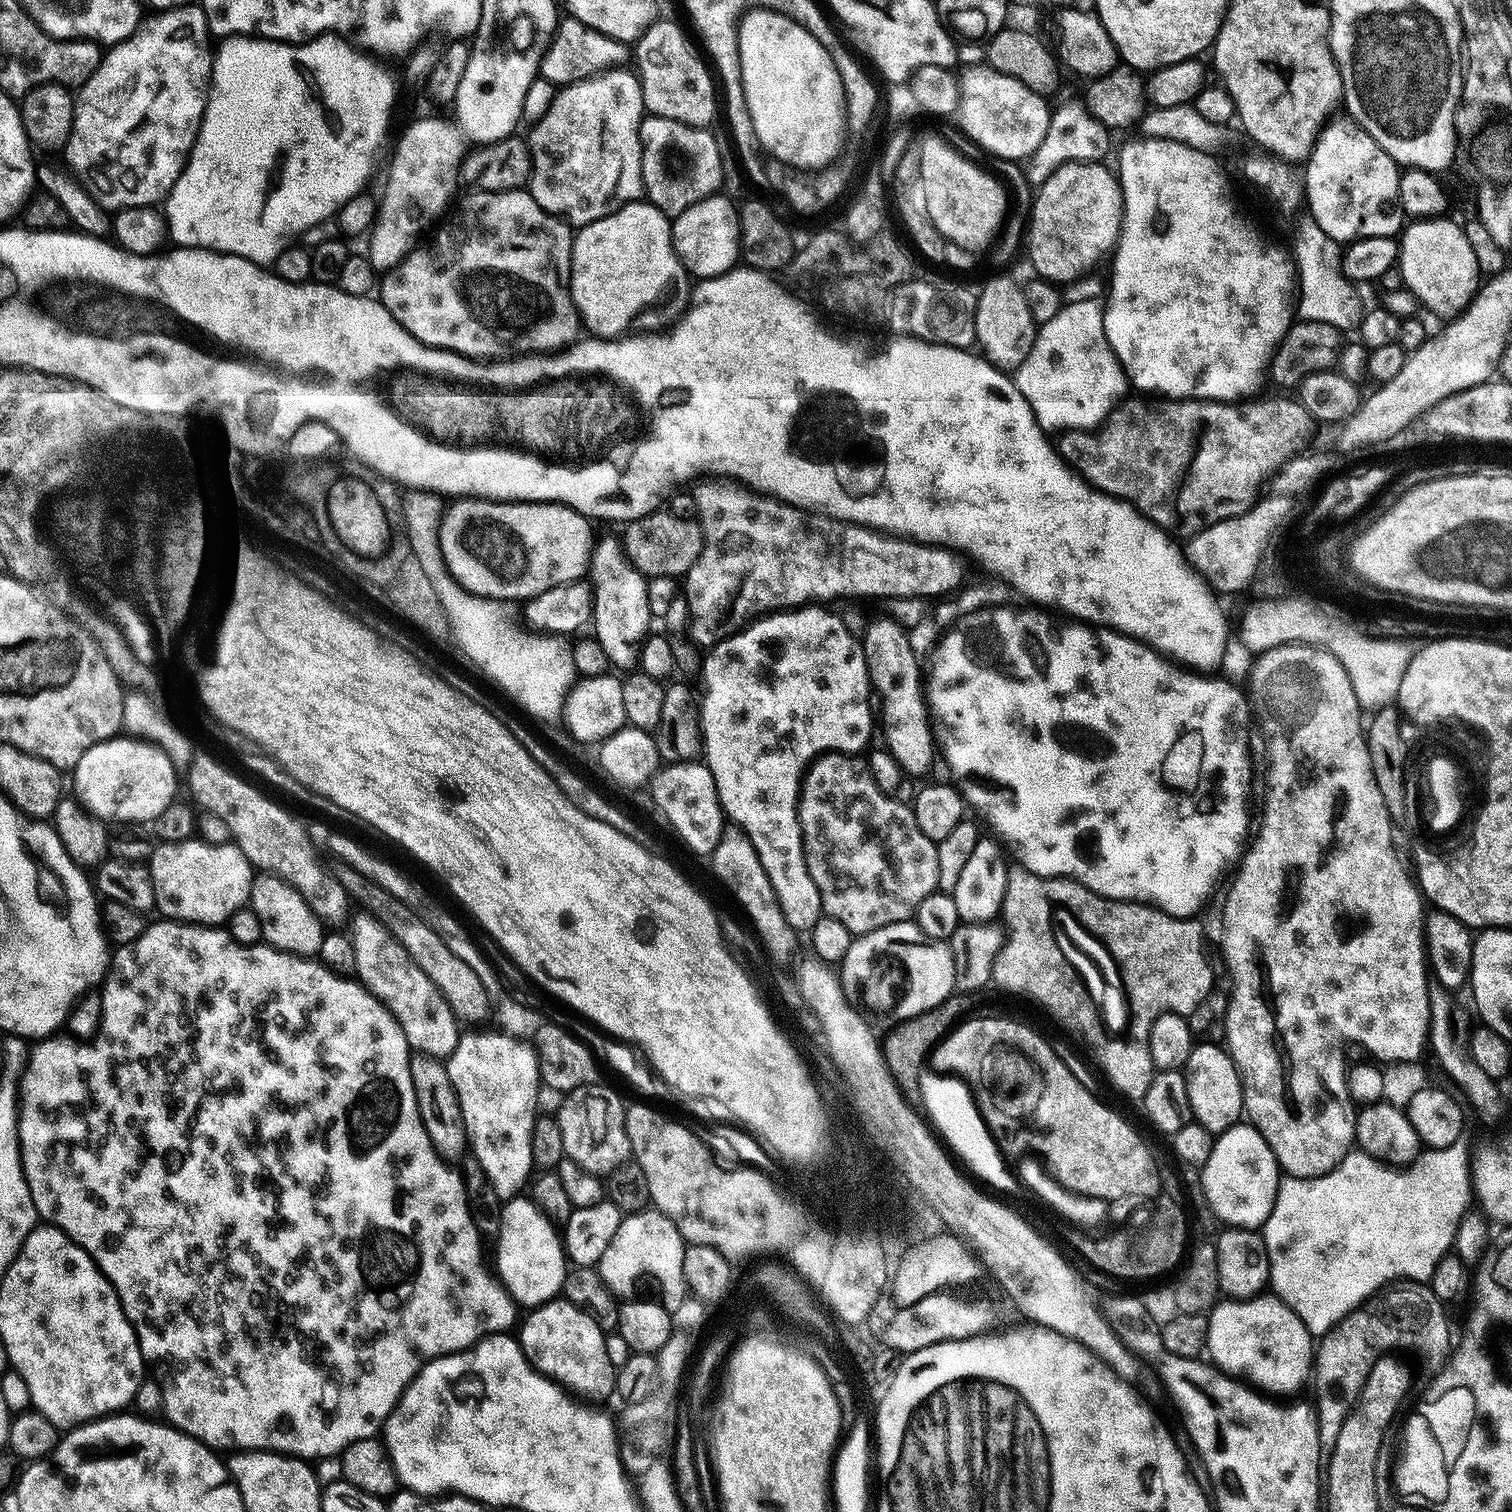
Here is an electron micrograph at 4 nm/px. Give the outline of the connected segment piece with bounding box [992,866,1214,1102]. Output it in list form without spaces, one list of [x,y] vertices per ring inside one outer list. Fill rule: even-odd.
[[[1012,866],[1008,869],[1006,878],[1006,894],[1002,909],[1002,927],[1004,929],[1004,944],[998,950],[998,958],[994,958],[992,984],[1004,992],[1013,992],[1016,996],[1029,996],[1036,1004],[1041,1004],[1058,1023],[1072,1032],[1077,1032],[1088,1043],[1094,1059],[1100,1063],[1102,1071],[1108,1075],[1108,1080],[1128,1100],[1143,1101],[1146,1090],[1150,1090],[1150,1082],[1154,1075],[1152,1059],[1150,1058],[1150,1026],[1154,1026],[1154,1018],[1167,1012],[1188,1017],[1206,998],[1206,994],[1214,991],[1212,984],[1212,968],[1204,957],[1204,928],[1199,919],[1171,916],[1161,908],[1153,908],[1151,904],[1141,904],[1130,900],[1108,900],[1096,892],[1091,892],[1077,880],[1066,880],[1063,876],[1039,876],[1022,866]],[[1056,922],[1064,924],[1066,932],[1084,948],[1090,950],[1090,940],[1108,938],[1108,948],[1112,954],[1124,958],[1128,962],[1128,942],[1130,942],[1130,1000],[1132,1000],[1132,1026],[1128,1032],[1134,1032],[1136,1042],[1126,1042],[1126,1046],[1104,1046],[1102,1024],[1094,1022],[1092,1012],[1082,1012],[1084,1002],[1084,984],[1080,976],[1072,970],[1072,964],[1060,950],[1056,936]]]

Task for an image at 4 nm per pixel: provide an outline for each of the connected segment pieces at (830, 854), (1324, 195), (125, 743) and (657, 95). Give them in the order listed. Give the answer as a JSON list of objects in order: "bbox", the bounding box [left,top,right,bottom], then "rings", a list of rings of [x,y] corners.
[{"bbox":[798,750,937,937],"rings":[[[835,750],[817,756],[808,765],[807,772],[804,773],[804,779],[800,785],[798,811],[800,814],[800,831],[804,833],[804,857],[806,858],[806,866],[810,870],[810,874],[820,891],[820,903],[822,905],[823,915],[829,916],[830,918],[838,918],[838,922],[842,922],[842,926],[846,926],[846,930],[850,930],[853,937],[864,936],[870,930],[878,930],[882,926],[890,926],[894,922],[912,920],[918,902],[922,902],[922,898],[926,898],[932,892],[937,891],[937,841],[926,838],[926,834],[922,834],[922,830],[918,830],[918,822],[914,818],[912,809],[908,804],[898,802],[894,798],[882,794],[882,790],[878,790],[878,786],[868,769],[867,759],[861,758],[856,754],[845,754]]]},{"bbox":[1302,118,1406,242],"rings":[[[1336,118],[1325,124],[1306,161],[1308,169],[1302,172],[1302,192],[1306,206],[1308,202],[1307,211],[1330,238],[1339,242],[1353,242],[1367,236],[1395,237],[1406,224],[1404,211],[1398,202],[1401,169],[1394,158],[1390,158],[1390,154],[1386,154],[1370,134],[1366,134],[1364,127],[1351,118],[1343,119]]]},{"bbox":[71,738,178,826],"rings":[[[113,738],[104,740],[101,744],[90,746],[86,754],[76,763],[74,771],[71,773],[72,784],[76,787],[75,799],[79,801],[81,807],[90,815],[97,816],[105,822],[111,822],[116,826],[140,826],[140,823],[151,822],[166,810],[177,799],[176,796],[176,776],[178,770],[173,767],[170,758],[162,754],[152,744],[144,740],[135,738]]]},{"bbox":[634,19,718,128],"rings":[[[656,19],[634,44],[634,68],[640,77],[647,115],[670,118],[695,128],[708,128],[716,120],[718,88],[710,68],[708,73],[704,65],[705,57],[698,51],[697,45],[693,44],[674,21]]]}]

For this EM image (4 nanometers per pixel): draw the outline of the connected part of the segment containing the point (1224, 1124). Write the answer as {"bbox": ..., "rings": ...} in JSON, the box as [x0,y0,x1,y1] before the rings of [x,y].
{"bbox":[1182,1042,1244,1134],"rings":[[[1200,1042],[1195,1045],[1190,1058],[1182,1069],[1186,1082],[1186,1098],[1190,1098],[1190,1110],[1195,1123],[1202,1125],[1210,1133],[1219,1134],[1241,1123],[1244,1111],[1244,1087],[1240,1081],[1240,1071],[1220,1044]]]}

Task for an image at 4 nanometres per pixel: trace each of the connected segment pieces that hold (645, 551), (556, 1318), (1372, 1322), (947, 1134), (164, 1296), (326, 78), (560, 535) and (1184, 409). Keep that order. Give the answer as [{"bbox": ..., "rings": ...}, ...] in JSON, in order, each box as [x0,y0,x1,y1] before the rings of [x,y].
[{"bbox":[622,510,706,578],"rings":[[[657,510],[637,520],[629,520],[623,528],[622,543],[628,561],[646,578],[683,577],[700,557],[706,541],[701,525],[696,520],[678,518],[667,510]]]},{"bbox":[518,1298,616,1402],"rings":[[[557,1298],[531,1309],[519,1325],[518,1339],[524,1357],[537,1372],[556,1381],[573,1397],[584,1402],[604,1400],[616,1390],[616,1369],[606,1355],[605,1332],[578,1306]]]},{"bbox":[1314,1282,1450,1444],"rings":[[[1393,1282],[1383,1290],[1376,1293],[1375,1296],[1364,1301],[1359,1308],[1354,1309],[1349,1316],[1342,1318],[1333,1326],[1326,1335],[1319,1337],[1318,1343],[1314,1348],[1314,1384],[1316,1380],[1316,1400],[1314,1399],[1314,1411],[1316,1414],[1316,1425],[1318,1426],[1318,1438],[1324,1436],[1324,1444],[1334,1444],[1340,1439],[1338,1438],[1339,1432],[1342,1431],[1342,1422],[1346,1422],[1350,1419],[1350,1413],[1352,1407],[1356,1405],[1356,1399],[1360,1397],[1360,1391],[1362,1386],[1366,1382],[1366,1378],[1370,1374],[1372,1367],[1380,1360],[1385,1359],[1389,1354],[1396,1354],[1399,1348],[1405,1348],[1408,1352],[1413,1352],[1418,1359],[1424,1363],[1424,1368],[1428,1371],[1428,1374],[1435,1374],[1448,1363],[1448,1357],[1450,1355],[1450,1340],[1448,1344],[1448,1316],[1444,1313],[1446,1308],[1445,1301],[1440,1300],[1430,1290],[1426,1290],[1425,1285],[1420,1282]]]},{"bbox":[916,1070,1019,1196],"rings":[[[926,1070],[916,1084],[920,1089],[920,1098],[925,1108],[923,1111],[926,1116],[927,1114],[929,1116],[927,1116],[929,1123],[949,1151],[968,1166],[967,1171],[975,1179],[980,1178],[980,1182],[987,1187],[994,1182],[994,1186],[1000,1186],[1003,1195],[1010,1196],[1017,1188],[1019,1190],[1019,1179],[1011,1168],[1009,1170],[1006,1166],[1007,1161],[981,1118],[976,1101],[967,1084],[955,1076],[931,1070]]]},{"bbox":[18,918,518,1462],"rings":[[[160,918],[160,919],[157,919],[157,921],[158,921],[158,922],[157,922],[157,924],[152,924],[152,923],[149,923],[149,924],[148,924],[148,925],[147,925],[147,927],[145,927],[145,930],[144,930],[144,932],[143,932],[143,933],[142,933],[142,934],[141,934],[141,935],[140,935],[140,936],[137,936],[137,937],[136,937],[136,939],[134,939],[134,940],[131,940],[131,942],[130,942],[130,943],[128,943],[128,944],[122,944],[122,945],[119,945],[119,947],[117,947],[117,948],[116,948],[116,949],[115,949],[115,951],[113,951],[113,952],[112,952],[112,953],[111,953],[111,956],[110,956],[110,963],[109,963],[109,965],[108,965],[108,971],[107,971],[107,973],[106,973],[106,975],[105,975],[105,977],[104,977],[104,979],[103,979],[103,981],[102,981],[102,991],[101,991],[101,992],[100,992],[100,997],[101,997],[101,998],[102,998],[102,1018],[101,1018],[101,1019],[100,1019],[100,1027],[99,1027],[99,1029],[98,1029],[98,1031],[97,1031],[97,1032],[96,1032],[96,1033],[95,1033],[95,1035],[93,1035],[93,1036],[92,1036],[92,1037],[91,1037],[91,1039],[89,1039],[89,1040],[88,1040],[88,1041],[87,1041],[87,1042],[80,1042],[80,1045],[76,1045],[76,1044],[75,1044],[75,1042],[76,1042],[76,1043],[77,1043],[77,1041],[76,1041],[76,1040],[75,1040],[75,1039],[73,1039],[73,1037],[72,1037],[72,1036],[71,1036],[71,1035],[68,1035],[68,1036],[69,1036],[69,1037],[68,1037],[68,1036],[64,1036],[64,1035],[65,1035],[65,1034],[53,1034],[53,1035],[51,1035],[51,1036],[49,1036],[49,1037],[47,1037],[47,1038],[41,1038],[41,1039],[39,1039],[39,1040],[37,1040],[37,1041],[35,1041],[35,1043],[33,1043],[33,1044],[32,1044],[32,1045],[31,1045],[31,1048],[30,1048],[30,1051],[29,1051],[29,1053],[28,1053],[28,1060],[27,1060],[27,1063],[26,1063],[26,1064],[25,1064],[25,1065],[24,1065],[24,1072],[23,1072],[23,1073],[22,1073],[22,1074],[21,1074],[21,1075],[20,1075],[20,1082],[19,1082],[19,1085],[18,1085],[18,1111],[19,1111],[19,1114],[20,1114],[20,1117],[19,1117],[19,1118],[18,1118],[18,1138],[19,1138],[19,1139],[20,1139],[20,1161],[21,1161],[21,1162],[22,1162],[22,1166],[23,1166],[23,1167],[24,1167],[24,1177],[25,1177],[25,1178],[26,1178],[26,1182],[27,1182],[27,1183],[28,1183],[28,1185],[29,1185],[29,1186],[30,1186],[30,1198],[34,1198],[34,1206],[35,1206],[35,1207],[36,1207],[36,1215],[37,1215],[37,1217],[39,1217],[39,1219],[40,1219],[40,1220],[41,1220],[41,1221],[44,1221],[44,1222],[47,1222],[47,1223],[48,1223],[48,1224],[49,1224],[49,1225],[51,1225],[51,1227],[54,1227],[54,1228],[60,1228],[60,1229],[62,1229],[62,1230],[63,1230],[63,1232],[64,1232],[64,1233],[66,1233],[66,1234],[67,1234],[67,1236],[69,1236],[69,1238],[70,1238],[70,1239],[71,1239],[71,1240],[73,1240],[73,1241],[74,1241],[74,1243],[76,1243],[76,1244],[77,1244],[77,1245],[78,1245],[78,1246],[82,1246],[82,1250],[86,1250],[86,1254],[90,1254],[90,1258],[91,1258],[91,1259],[92,1259],[92,1261],[94,1261],[94,1262],[95,1262],[95,1264],[96,1264],[96,1265],[98,1265],[98,1267],[100,1267],[100,1272],[101,1272],[101,1273],[102,1273],[102,1274],[103,1274],[103,1275],[104,1275],[104,1277],[106,1277],[106,1278],[107,1278],[107,1280],[109,1280],[109,1281],[110,1281],[110,1282],[111,1282],[111,1284],[112,1284],[112,1285],[113,1285],[113,1286],[114,1286],[114,1290],[115,1290],[115,1291],[116,1291],[116,1293],[117,1293],[117,1294],[118,1294],[118,1298],[119,1298],[119,1299],[120,1299],[120,1305],[121,1305],[121,1306],[122,1306],[122,1310],[123,1310],[123,1311],[124,1311],[124,1313],[125,1313],[125,1314],[126,1314],[126,1318],[127,1318],[127,1319],[128,1319],[128,1321],[130,1321],[130,1322],[131,1322],[131,1323],[132,1323],[132,1328],[133,1328],[133,1329],[134,1329],[134,1331],[135,1331],[135,1332],[136,1332],[136,1337],[137,1337],[137,1338],[138,1338],[138,1346],[139,1346],[139,1347],[140,1347],[140,1353],[142,1353],[142,1355],[143,1355],[143,1356],[144,1356],[144,1362],[145,1362],[145,1365],[148,1365],[148,1366],[151,1366],[151,1367],[152,1367],[152,1364],[153,1364],[153,1366],[154,1366],[154,1367],[156,1367],[156,1373],[154,1373],[154,1376],[155,1376],[155,1379],[156,1379],[156,1380],[157,1380],[157,1381],[158,1381],[158,1383],[159,1383],[159,1385],[160,1385],[160,1389],[161,1389],[161,1390],[162,1390],[162,1402],[163,1402],[163,1403],[164,1403],[164,1411],[163,1411],[163,1413],[162,1413],[162,1416],[163,1416],[163,1419],[164,1419],[164,1420],[165,1420],[165,1421],[167,1421],[167,1423],[169,1423],[169,1424],[171,1424],[171,1425],[172,1425],[172,1427],[174,1427],[174,1428],[176,1428],[176,1429],[178,1429],[178,1430],[179,1430],[179,1432],[184,1432],[184,1433],[186,1433],[186,1435],[187,1435],[187,1436],[189,1436],[189,1437],[190,1437],[190,1438],[194,1438],[194,1439],[195,1439],[195,1440],[197,1440],[197,1441],[198,1441],[198,1442],[202,1442],[202,1443],[203,1443],[203,1444],[204,1444],[204,1445],[205,1445],[205,1446],[206,1446],[206,1447],[207,1447],[207,1448],[210,1448],[210,1449],[213,1449],[213,1450],[215,1450],[215,1451],[216,1451],[216,1452],[217,1452],[217,1453],[220,1453],[220,1454],[232,1454],[232,1453],[235,1453],[235,1452],[236,1452],[236,1451],[237,1451],[237,1450],[239,1450],[239,1451],[241,1451],[241,1452],[283,1452],[283,1453],[284,1453],[284,1455],[286,1455],[286,1456],[294,1456],[294,1457],[297,1457],[297,1458],[299,1458],[299,1459],[302,1459],[302,1460],[307,1460],[307,1461],[309,1461],[309,1462],[315,1462],[315,1461],[317,1461],[317,1460],[320,1460],[320,1459],[321,1459],[321,1458],[322,1458],[322,1457],[323,1457],[323,1456],[339,1456],[339,1455],[340,1455],[340,1453],[341,1453],[341,1452],[343,1452],[343,1451],[344,1451],[344,1448],[345,1448],[345,1447],[346,1447],[346,1446],[350,1446],[350,1445],[351,1445],[351,1444],[353,1444],[353,1443],[354,1443],[354,1442],[358,1442],[358,1441],[359,1441],[359,1440],[371,1440],[371,1439],[373,1439],[373,1437],[375,1437],[375,1436],[376,1436],[376,1435],[377,1435],[377,1433],[379,1433],[379,1432],[380,1432],[380,1431],[381,1431],[381,1429],[383,1429],[383,1427],[384,1427],[384,1421],[385,1421],[385,1420],[387,1420],[387,1418],[388,1418],[388,1416],[389,1416],[389,1415],[390,1415],[390,1414],[391,1414],[391,1412],[392,1412],[392,1411],[393,1411],[393,1410],[394,1410],[394,1406],[395,1406],[395,1405],[396,1405],[396,1403],[397,1403],[397,1402],[399,1402],[399,1400],[400,1400],[400,1395],[401,1395],[401,1394],[403,1394],[403,1393],[404,1393],[404,1391],[405,1391],[405,1390],[406,1390],[406,1386],[407,1386],[407,1385],[408,1385],[408,1383],[409,1383],[409,1382],[411,1382],[411,1380],[412,1380],[412,1379],[414,1379],[414,1377],[416,1377],[416,1375],[418,1375],[418,1374],[419,1374],[419,1372],[421,1372],[421,1371],[422,1371],[422,1370],[423,1370],[423,1368],[425,1368],[425,1366],[427,1366],[427,1365],[428,1365],[428,1364],[429,1364],[429,1363],[430,1363],[430,1361],[432,1361],[432,1360],[436,1360],[436,1359],[437,1359],[437,1358],[439,1358],[439,1357],[440,1357],[440,1356],[449,1356],[449,1355],[450,1355],[450,1354],[454,1354],[454,1353],[455,1353],[455,1352],[463,1352],[463,1351],[464,1351],[464,1349],[466,1349],[466,1348],[470,1348],[470,1347],[472,1347],[472,1345],[474,1345],[474,1344],[477,1344],[477,1343],[478,1343],[478,1341],[480,1341],[480,1340],[482,1340],[482,1339],[484,1339],[484,1337],[486,1337],[486,1336],[494,1336],[494,1335],[497,1335],[497,1334],[504,1334],[504,1333],[507,1333],[507,1332],[508,1332],[508,1331],[509,1331],[509,1329],[511,1329],[511,1328],[508,1328],[508,1327],[510,1327],[510,1326],[511,1326],[511,1324],[512,1324],[512,1323],[514,1323],[514,1324],[513,1324],[513,1325],[515,1325],[515,1324],[516,1324],[516,1323],[517,1323],[517,1320],[516,1320],[516,1311],[518,1311],[518,1305],[517,1305],[517,1303],[516,1303],[516,1301],[515,1301],[515,1300],[513,1300],[513,1299],[512,1299],[512,1296],[511,1296],[511,1294],[510,1294],[510,1293],[508,1293],[508,1291],[507,1291],[507,1290],[505,1290],[505,1288],[504,1288],[504,1286],[503,1286],[503,1284],[501,1284],[501,1283],[500,1283],[500,1281],[499,1281],[499,1279],[497,1279],[497,1277],[496,1277],[496,1276],[495,1276],[495,1275],[493,1275],[493,1273],[492,1273],[492,1272],[491,1272],[491,1271],[490,1271],[490,1268],[489,1268],[489,1265],[488,1265],[488,1268],[487,1268],[487,1266],[486,1266],[486,1265],[484,1265],[484,1252],[483,1252],[483,1250],[482,1250],[482,1249],[480,1249],[480,1243],[482,1243],[482,1237],[481,1237],[481,1235],[480,1235],[480,1232],[479,1232],[479,1231],[478,1231],[478,1230],[477,1230],[477,1228],[476,1228],[476,1227],[475,1227],[475,1226],[474,1226],[474,1218],[473,1218],[473,1217],[472,1217],[472,1209],[471,1209],[471,1208],[469,1208],[469,1207],[468,1207],[468,1195],[467,1195],[467,1194],[466,1194],[466,1190],[465,1190],[465,1189],[464,1189],[464,1177],[463,1177],[463,1175],[461,1175],[461,1173],[460,1173],[460,1172],[459,1172],[459,1171],[457,1171],[457,1169],[456,1169],[456,1172],[455,1172],[455,1170],[454,1170],[454,1169],[452,1169],[452,1168],[455,1168],[455,1167],[453,1167],[453,1165],[452,1165],[452,1164],[451,1164],[451,1163],[449,1163],[449,1161],[446,1161],[446,1160],[444,1160],[444,1159],[442,1159],[442,1157],[441,1157],[441,1156],[440,1156],[440,1155],[439,1155],[439,1154],[437,1154],[437,1152],[436,1152],[436,1151],[435,1151],[435,1150],[434,1150],[434,1146],[433,1146],[433,1145],[432,1145],[432,1143],[431,1143],[431,1142],[430,1142],[430,1134],[426,1134],[426,1126],[425,1126],[425,1125],[424,1125],[424,1123],[423,1123],[423,1122],[422,1122],[422,1118],[421,1118],[421,1117],[420,1117],[420,1115],[419,1115],[419,1114],[418,1114],[418,1098],[414,1098],[414,1082],[410,1082],[410,1062],[411,1062],[411,1061],[412,1061],[412,1056],[411,1056],[411,1055],[410,1055],[410,1049],[409,1049],[409,1047],[408,1047],[408,1043],[407,1043],[407,1042],[406,1042],[406,1034],[402,1034],[402,1026],[398,1026],[398,1022],[397,1022],[397,1021],[396,1021],[396,1020],[395,1020],[395,1019],[394,1019],[394,1018],[393,1018],[393,1017],[392,1017],[392,1015],[391,1015],[391,1014],[390,1014],[390,1010],[386,1010],[386,1009],[385,1009],[385,1008],[384,1008],[384,1004],[383,1004],[383,1003],[382,1003],[382,1002],[381,1002],[381,1000],[379,1000],[379,999],[378,999],[378,998],[374,998],[374,994],[370,994],[370,993],[369,993],[369,992],[368,992],[368,989],[367,989],[367,988],[365,988],[365,987],[364,987],[364,985],[363,985],[363,984],[361,984],[361,983],[360,983],[360,981],[359,981],[359,980],[357,980],[357,979],[355,979],[355,978],[349,978],[349,977],[347,977],[347,976],[339,976],[339,975],[338,975],[338,973],[337,973],[337,972],[331,972],[331,970],[330,970],[330,969],[328,969],[328,968],[327,968],[327,967],[326,967],[326,966],[325,966],[325,964],[322,964],[322,963],[320,963],[320,961],[319,961],[319,959],[316,959],[316,958],[309,958],[309,957],[307,957],[307,956],[294,956],[294,955],[292,955],[292,953],[291,953],[291,951],[288,951],[288,950],[285,950],[285,949],[284,949],[284,948],[274,948],[274,947],[272,947],[272,945],[271,945],[271,944],[269,944],[269,943],[267,943],[267,942],[261,942],[261,943],[258,943],[258,944],[240,944],[240,943],[239,943],[239,942],[238,942],[238,941],[237,941],[237,940],[236,940],[236,939],[234,939],[234,938],[233,938],[233,936],[232,936],[232,935],[231,935],[231,934],[230,934],[230,933],[228,933],[228,932],[227,932],[227,930],[225,930],[225,929],[224,929],[224,928],[223,928],[223,927],[220,927],[220,926],[205,926],[205,925],[203,925],[203,924],[185,924],[185,923],[183,923],[183,922],[177,922],[177,921],[174,921],[174,920],[169,920],[169,919],[167,919],[167,918]]]},{"bbox":[162,34,398,266],"rings":[[[325,34],[305,39],[303,42],[265,40],[258,36],[230,36],[215,45],[212,58],[212,83],[208,86],[208,101],[204,107],[204,117],[196,135],[192,151],[184,169],[180,171],[178,182],[174,182],[162,204],[164,219],[168,222],[168,235],[173,245],[181,248],[208,248],[212,252],[222,252],[225,256],[246,258],[261,266],[275,265],[278,254],[286,250],[295,240],[303,237],[310,226],[323,220],[333,219],[340,207],[359,192],[365,191],[376,151],[388,132],[388,118],[392,114],[392,103],[398,98],[398,84],[383,68],[379,59],[363,50],[357,50],[345,37]]]},{"bbox":[440,498,593,602],"rings":[[[460,498],[449,503],[440,528],[440,542],[445,562],[463,588],[478,596],[495,600],[529,602],[554,586],[581,579],[592,562],[593,521],[555,502],[509,502],[506,500],[477,500]]]},{"bbox":[1058,398,1318,538],"rings":[[[1125,398],[1099,428],[1065,431],[1058,440],[1058,451],[1093,488],[1132,504],[1165,532],[1191,538],[1203,528],[1249,512],[1261,495],[1260,487],[1267,485],[1287,460],[1299,456],[1311,445],[1308,443],[1318,424],[1299,399],[1260,399],[1225,402],[1152,398],[1147,404],[1144,400]]]}]

